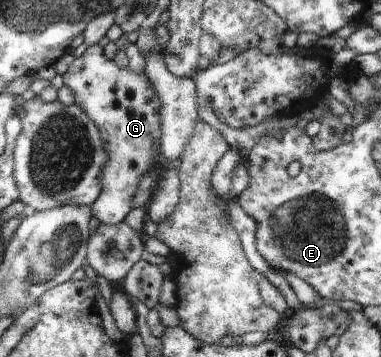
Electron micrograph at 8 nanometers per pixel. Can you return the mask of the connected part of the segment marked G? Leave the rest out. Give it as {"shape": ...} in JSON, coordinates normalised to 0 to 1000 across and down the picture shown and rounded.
{"shape":[[[260,120],[236,126],[218,157],[192,168],[163,216],[199,289],[255,342],[276,398],[286,398],[283,454],[262,499],[270,538],[241,571],[244,613],[252,627],[312,627],[352,583],[346,560],[370,490],[423,457],[415,398],[425,373],[425,289],[417,266],[375,199],[352,199],[339,185],[315,190],[297,165],[276,160]]]}

